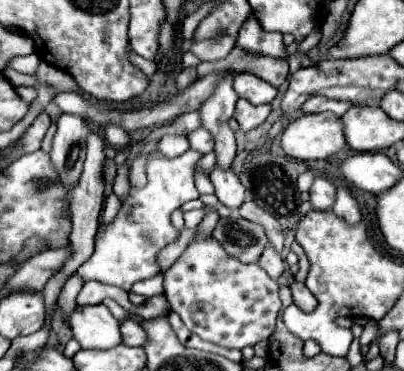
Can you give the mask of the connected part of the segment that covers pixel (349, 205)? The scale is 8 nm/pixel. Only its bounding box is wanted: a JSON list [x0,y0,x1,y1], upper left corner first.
[332,186,360,224]

